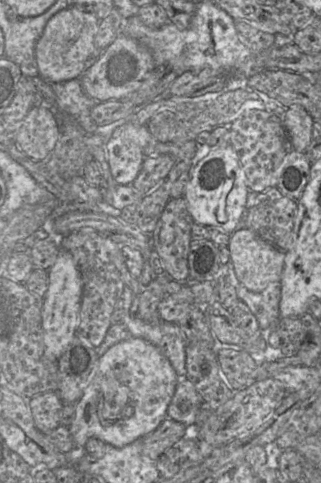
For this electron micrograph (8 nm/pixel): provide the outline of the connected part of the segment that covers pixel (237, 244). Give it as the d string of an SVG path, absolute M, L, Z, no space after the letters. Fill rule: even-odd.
M244 227L230 235L230 261L240 283L252 292L263 291L270 283L279 282L285 252Z

